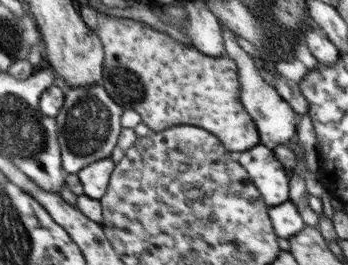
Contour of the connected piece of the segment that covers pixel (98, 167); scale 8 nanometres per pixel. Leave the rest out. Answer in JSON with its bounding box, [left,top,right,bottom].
[77,157,115,200]

